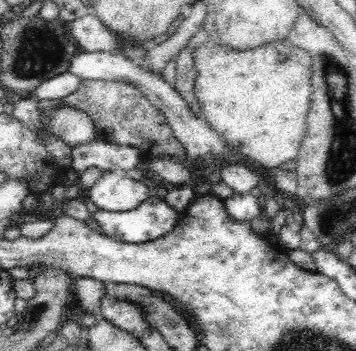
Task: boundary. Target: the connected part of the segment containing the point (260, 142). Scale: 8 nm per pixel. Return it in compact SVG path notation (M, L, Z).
M288 40L280 42L267 42L256 50L234 50L230 46L214 45L214 42L202 42L196 46L196 52L192 54L196 64L196 80L194 80L194 92L196 99L201 104L201 113L206 117L206 123L222 138L230 148L240 156L248 158L253 164L262 165L266 169L279 167L281 164L295 159L301 148L302 140L306 134L307 115L309 114L312 101L312 55L308 51L290 44Z

